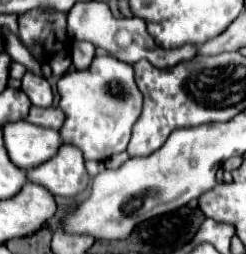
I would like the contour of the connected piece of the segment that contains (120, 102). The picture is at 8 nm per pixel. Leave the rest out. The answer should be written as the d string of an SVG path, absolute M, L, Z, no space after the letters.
M111 55L95 57L93 63L83 71L67 71L59 83L57 91L61 95L59 107L65 113L65 123L61 129L61 139L79 147L85 159L105 161L115 153L127 149L131 127L141 115L143 97L135 85L133 67Z

